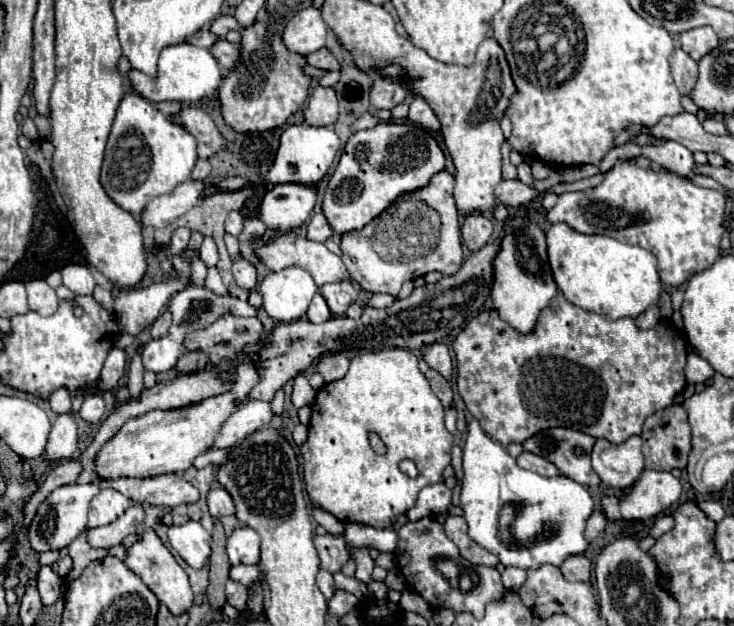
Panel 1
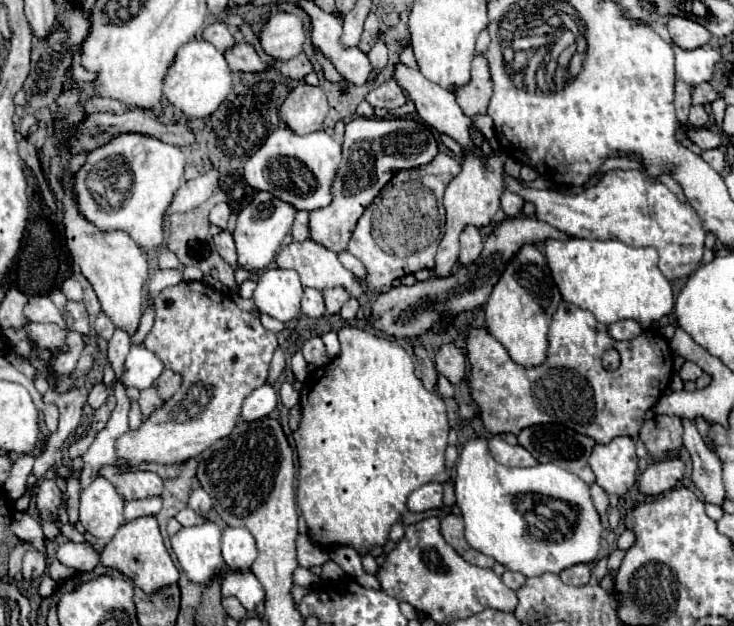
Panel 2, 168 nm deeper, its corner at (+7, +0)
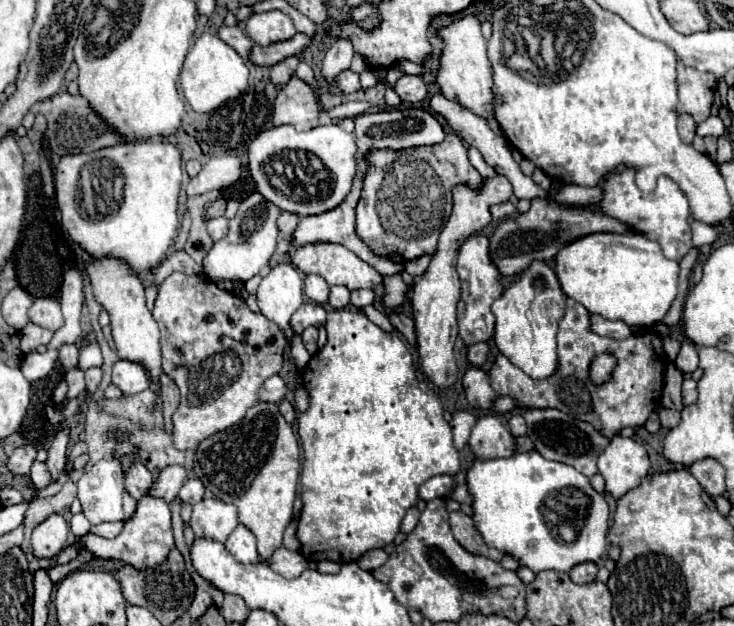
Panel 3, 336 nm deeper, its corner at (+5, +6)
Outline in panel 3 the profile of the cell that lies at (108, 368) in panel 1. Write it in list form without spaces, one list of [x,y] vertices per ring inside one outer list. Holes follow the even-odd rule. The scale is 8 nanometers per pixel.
[[[60,430],[48,450],[48,460],[46,460],[46,466],[48,466],[48,472],[52,476],[52,482],[58,480],[58,476],[64,472],[64,466],[66,466],[66,444],[68,444],[68,430]]]

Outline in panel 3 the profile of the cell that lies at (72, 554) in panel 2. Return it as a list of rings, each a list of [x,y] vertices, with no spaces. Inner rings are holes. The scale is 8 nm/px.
[[[106,522],[106,524],[98,524],[98,526],[92,526],[90,532],[98,534],[98,536],[104,536],[104,538],[116,538],[124,528],[124,522]]]

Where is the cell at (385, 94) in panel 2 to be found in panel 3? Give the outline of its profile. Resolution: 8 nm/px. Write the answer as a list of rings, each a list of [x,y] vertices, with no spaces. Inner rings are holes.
[[[404,74],[396,84],[394,90],[402,98],[402,102],[418,104],[428,96],[428,84],[422,80],[422,76],[408,76]]]

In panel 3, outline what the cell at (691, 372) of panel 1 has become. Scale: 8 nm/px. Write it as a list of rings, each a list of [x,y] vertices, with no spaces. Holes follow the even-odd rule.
[[[684,342],[680,346],[680,352],[678,352],[674,364],[682,372],[694,372],[698,368],[698,352],[696,352],[696,346],[692,342]]]

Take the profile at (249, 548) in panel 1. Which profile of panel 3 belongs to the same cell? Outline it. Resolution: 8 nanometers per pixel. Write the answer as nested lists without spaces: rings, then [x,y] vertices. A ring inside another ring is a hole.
[[[238,524],[236,530],[228,536],[226,548],[228,548],[228,552],[230,552],[238,562],[242,562],[242,564],[254,564],[254,562],[260,560],[258,550],[256,550],[256,538],[254,538],[254,534],[252,534],[246,526],[242,526],[242,524]]]

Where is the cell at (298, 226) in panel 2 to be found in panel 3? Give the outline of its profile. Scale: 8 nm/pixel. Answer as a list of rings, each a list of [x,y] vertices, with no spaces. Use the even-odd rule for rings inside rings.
[[[282,212],[282,214],[280,214],[280,218],[278,218],[278,222],[276,222],[276,226],[278,226],[278,230],[280,230],[280,234],[282,234],[282,236],[292,236],[292,232],[294,232],[294,228],[296,228],[298,220],[300,220],[300,218],[298,218],[296,214]]]

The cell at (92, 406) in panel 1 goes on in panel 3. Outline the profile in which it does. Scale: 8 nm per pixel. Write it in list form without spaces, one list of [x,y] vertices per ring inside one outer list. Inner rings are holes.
[[[118,360],[112,370],[112,384],[120,388],[122,396],[134,396],[146,388],[152,388],[152,382],[146,370],[140,364]]]

